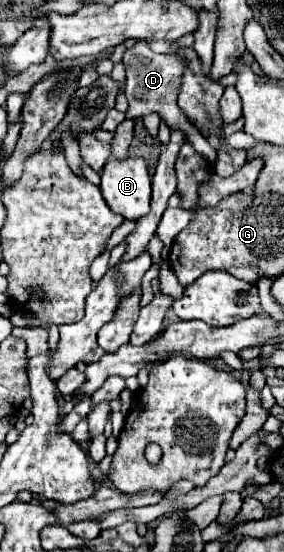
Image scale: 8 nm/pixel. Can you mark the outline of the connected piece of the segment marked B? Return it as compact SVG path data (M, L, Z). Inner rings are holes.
M109 160L101 172L101 192L107 206L125 220L139 220L149 214L151 178L145 160Z

